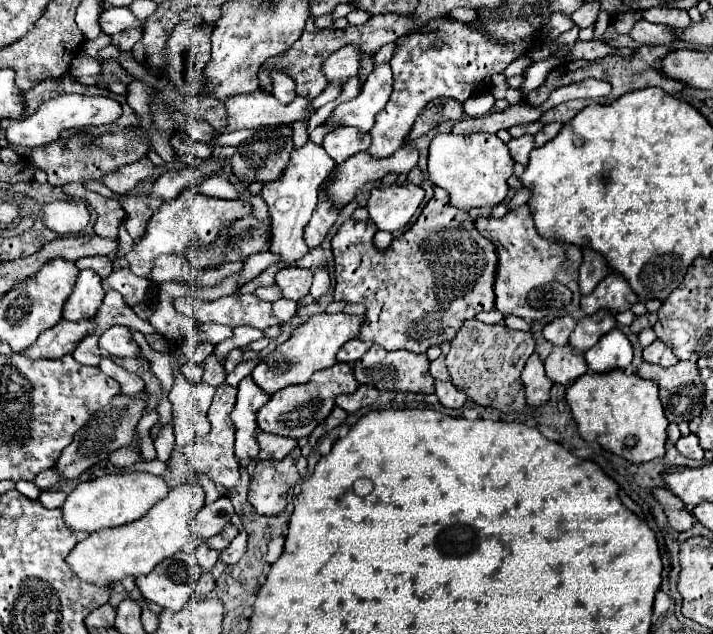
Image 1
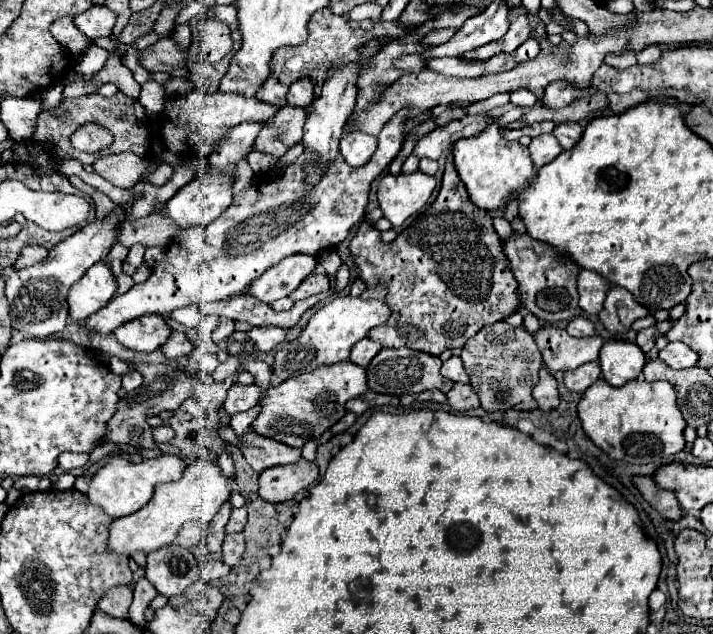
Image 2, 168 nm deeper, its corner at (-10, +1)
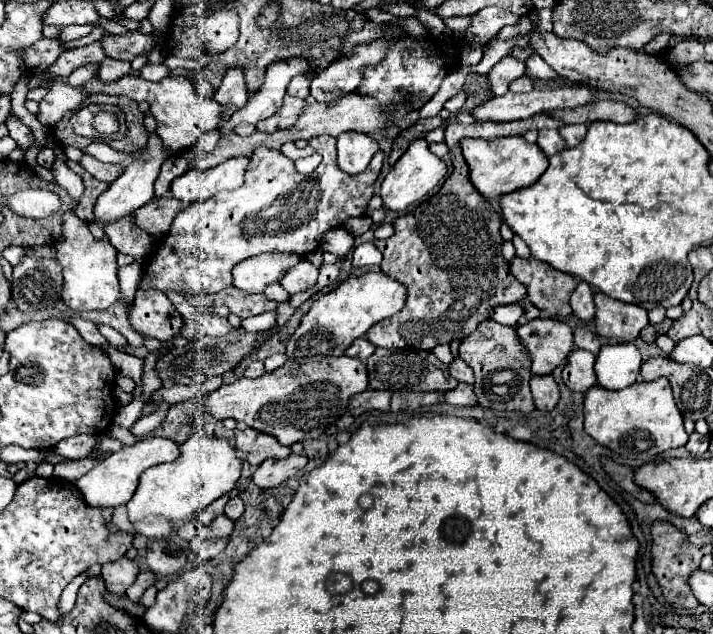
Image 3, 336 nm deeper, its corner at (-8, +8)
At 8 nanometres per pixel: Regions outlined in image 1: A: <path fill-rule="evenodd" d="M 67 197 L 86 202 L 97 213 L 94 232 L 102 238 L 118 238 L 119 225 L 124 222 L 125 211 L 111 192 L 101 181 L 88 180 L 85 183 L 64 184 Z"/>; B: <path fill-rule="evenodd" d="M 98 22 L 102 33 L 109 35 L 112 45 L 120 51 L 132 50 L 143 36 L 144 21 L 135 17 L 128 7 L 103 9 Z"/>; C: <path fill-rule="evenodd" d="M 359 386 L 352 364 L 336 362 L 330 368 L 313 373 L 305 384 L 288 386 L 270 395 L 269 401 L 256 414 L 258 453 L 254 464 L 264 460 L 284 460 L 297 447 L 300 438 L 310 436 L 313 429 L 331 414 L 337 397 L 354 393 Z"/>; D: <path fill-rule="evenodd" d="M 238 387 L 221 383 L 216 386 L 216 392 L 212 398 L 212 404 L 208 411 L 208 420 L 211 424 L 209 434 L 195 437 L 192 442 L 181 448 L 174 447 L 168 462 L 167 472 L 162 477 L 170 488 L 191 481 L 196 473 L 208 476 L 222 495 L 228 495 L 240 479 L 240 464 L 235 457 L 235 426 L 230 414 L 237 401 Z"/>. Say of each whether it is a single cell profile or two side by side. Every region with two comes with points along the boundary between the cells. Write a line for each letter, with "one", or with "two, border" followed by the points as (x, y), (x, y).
A: two, border (84, 183), (83, 185), (89, 190), (105, 197), (114, 198)
B: two, border (143, 27), (128, 28), (115, 33), (111, 37)
C: two, border (258, 430), (261, 429), (276, 435), (293, 438), (296, 441)
D: one

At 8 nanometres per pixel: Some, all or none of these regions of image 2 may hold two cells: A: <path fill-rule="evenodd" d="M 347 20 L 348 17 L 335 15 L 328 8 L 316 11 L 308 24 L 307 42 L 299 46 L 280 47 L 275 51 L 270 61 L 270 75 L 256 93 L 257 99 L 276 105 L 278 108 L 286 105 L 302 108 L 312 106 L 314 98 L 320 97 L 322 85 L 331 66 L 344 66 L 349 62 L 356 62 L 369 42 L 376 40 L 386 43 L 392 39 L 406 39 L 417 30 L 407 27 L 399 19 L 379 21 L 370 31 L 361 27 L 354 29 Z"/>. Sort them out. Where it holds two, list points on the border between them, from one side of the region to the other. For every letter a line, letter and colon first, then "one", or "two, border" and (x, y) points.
A: two, border (314, 97), (310, 81), (306, 77), (299, 78), (288, 88), (285, 96), (286, 104)

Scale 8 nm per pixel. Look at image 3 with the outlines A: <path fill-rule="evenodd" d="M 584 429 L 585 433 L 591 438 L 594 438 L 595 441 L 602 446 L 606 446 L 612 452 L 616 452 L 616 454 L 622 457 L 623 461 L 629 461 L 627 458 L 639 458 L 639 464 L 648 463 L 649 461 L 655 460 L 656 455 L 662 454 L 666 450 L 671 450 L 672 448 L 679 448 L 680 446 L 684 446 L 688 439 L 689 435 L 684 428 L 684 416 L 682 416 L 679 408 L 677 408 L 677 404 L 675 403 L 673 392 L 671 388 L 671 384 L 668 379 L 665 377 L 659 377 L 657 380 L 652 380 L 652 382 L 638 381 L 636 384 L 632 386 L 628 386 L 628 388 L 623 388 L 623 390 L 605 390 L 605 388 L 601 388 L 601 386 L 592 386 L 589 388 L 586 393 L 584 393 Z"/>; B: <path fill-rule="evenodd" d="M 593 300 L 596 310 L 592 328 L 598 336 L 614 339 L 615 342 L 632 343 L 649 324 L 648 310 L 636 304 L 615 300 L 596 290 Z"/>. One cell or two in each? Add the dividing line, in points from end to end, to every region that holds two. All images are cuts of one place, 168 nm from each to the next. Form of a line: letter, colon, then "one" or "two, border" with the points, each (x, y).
A: one
B: one

